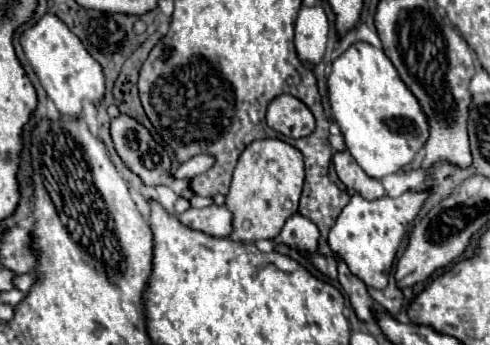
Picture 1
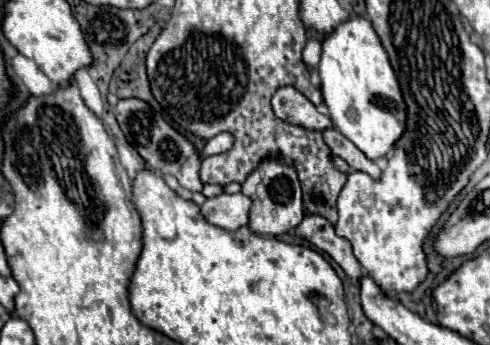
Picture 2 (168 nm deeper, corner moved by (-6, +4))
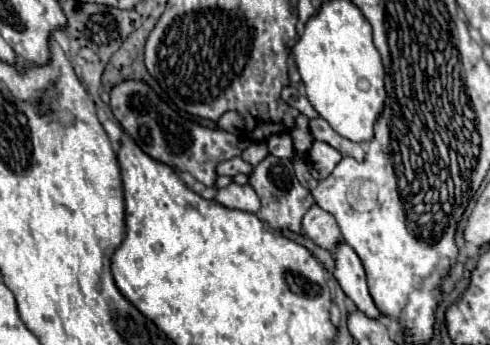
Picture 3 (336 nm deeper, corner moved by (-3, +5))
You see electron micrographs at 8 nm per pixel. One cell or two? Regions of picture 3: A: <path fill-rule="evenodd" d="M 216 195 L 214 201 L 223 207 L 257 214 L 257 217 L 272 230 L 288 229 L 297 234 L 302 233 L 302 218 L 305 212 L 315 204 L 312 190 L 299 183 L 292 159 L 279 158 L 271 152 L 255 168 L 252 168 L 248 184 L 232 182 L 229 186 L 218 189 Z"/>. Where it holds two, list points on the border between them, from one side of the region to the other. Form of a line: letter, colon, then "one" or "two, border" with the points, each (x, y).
A: two, border (247, 184), (256, 192), (259, 199), (260, 207), (257, 213)

